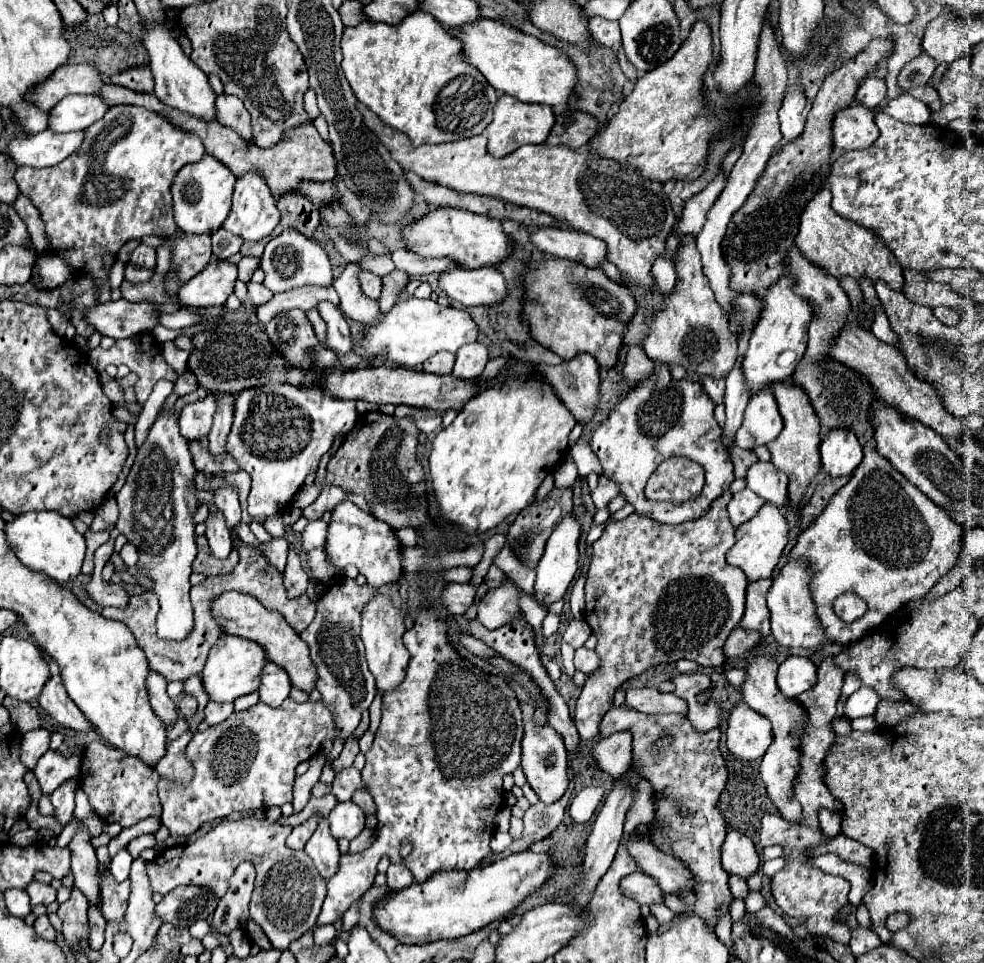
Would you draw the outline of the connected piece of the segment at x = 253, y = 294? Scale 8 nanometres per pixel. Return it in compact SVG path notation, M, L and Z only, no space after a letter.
M247 283L247 289L249 289L249 297L253 305L263 305L273 297L273 293L265 285L259 285L259 283Z

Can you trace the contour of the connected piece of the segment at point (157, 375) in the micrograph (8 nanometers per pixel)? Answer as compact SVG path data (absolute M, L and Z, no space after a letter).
M139 333L139 335L135 335L135 337L117 341L111 349L101 349L101 347L97 347L97 349L93 349L93 351L89 353L89 359L91 365L99 373L104 372L109 364L127 365L131 371L135 371L135 373L139 375L139 381L137 381L137 385L135 385L135 393L137 393L137 401L139 401L141 405L147 401L147 397L151 395L151 391L153 391L153 387L155 387L157 381L161 381L161 379L177 381L177 377L179 377L179 373L173 371L173 369L165 363L165 359L161 357L161 345L159 345L159 341L157 341L153 335L149 335L149 333Z

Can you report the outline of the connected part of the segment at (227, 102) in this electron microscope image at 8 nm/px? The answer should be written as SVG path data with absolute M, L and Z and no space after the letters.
M219 95L215 101L217 121L235 129L243 139L251 141L251 115L243 107L243 101L231 95Z

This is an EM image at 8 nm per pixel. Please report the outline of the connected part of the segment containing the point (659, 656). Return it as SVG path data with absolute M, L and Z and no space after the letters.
M723 493L709 505L705 517L683 521L679 525L663 525L631 513L623 521L607 523L605 533L593 543L593 559L585 583L585 621L597 637L597 655L601 665L589 675L577 699L577 731L581 739L599 735L599 723L609 711L615 691L631 677L641 675L649 667L689 659L701 667L717 667L725 661L723 643L739 625L745 611L747 577L741 569L725 561L727 551L735 545L735 527L727 517L727 503L733 493Z

